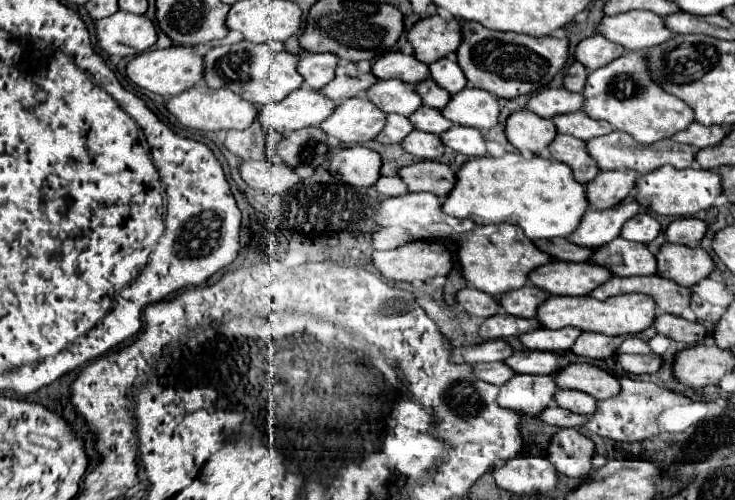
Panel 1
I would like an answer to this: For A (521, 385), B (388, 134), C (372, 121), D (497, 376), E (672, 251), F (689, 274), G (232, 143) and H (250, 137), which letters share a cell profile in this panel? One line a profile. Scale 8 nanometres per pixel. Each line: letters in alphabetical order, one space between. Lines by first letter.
A
B
C
D
E F
G H

